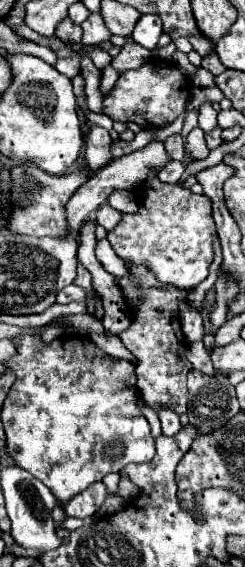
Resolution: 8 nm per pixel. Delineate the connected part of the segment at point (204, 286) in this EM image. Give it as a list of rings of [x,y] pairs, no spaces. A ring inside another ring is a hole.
[[[217,234],[214,235],[213,251],[214,260],[210,265],[208,277],[197,285],[194,290],[190,291],[187,296],[187,301],[198,311],[200,310],[200,306],[206,292],[208,292],[208,290],[214,286],[217,280],[219,267],[223,262],[221,244]]]

